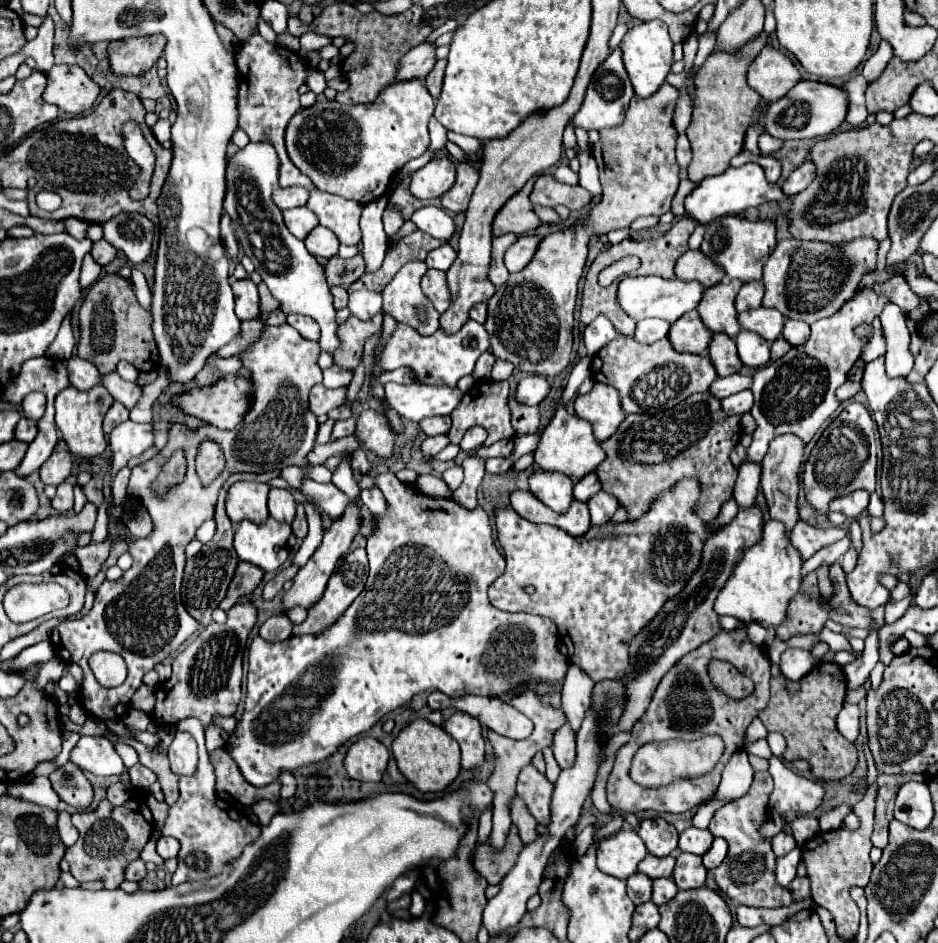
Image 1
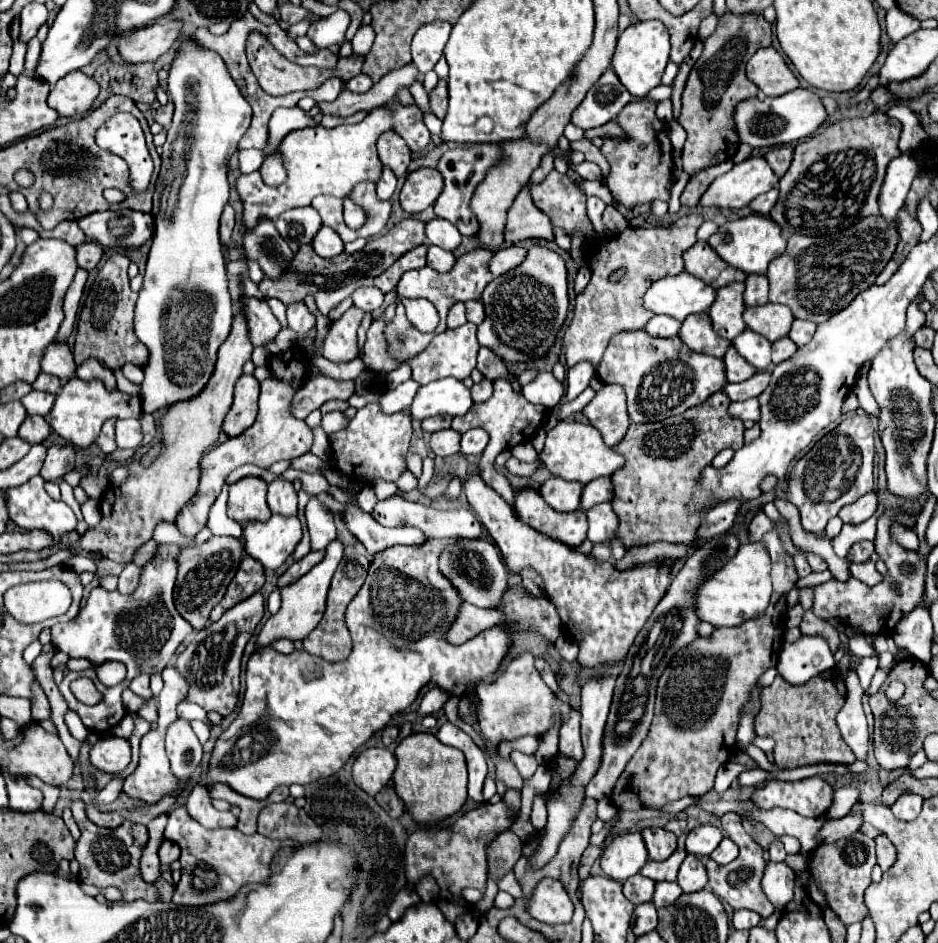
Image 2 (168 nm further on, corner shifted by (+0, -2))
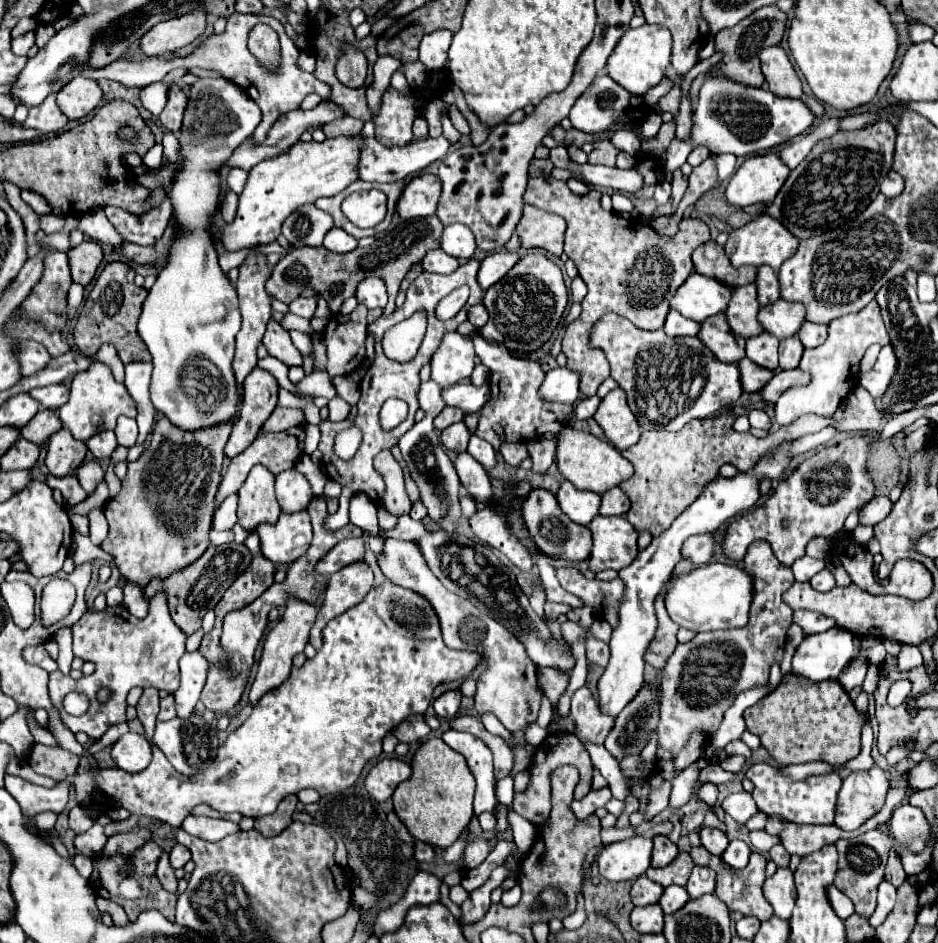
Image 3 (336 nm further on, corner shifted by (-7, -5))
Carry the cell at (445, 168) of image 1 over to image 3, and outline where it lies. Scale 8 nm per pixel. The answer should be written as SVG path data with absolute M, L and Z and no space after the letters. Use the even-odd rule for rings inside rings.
M419 174L405 186L405 190L397 202L397 212L403 220L431 216L437 210L439 194L441 194L439 176Z

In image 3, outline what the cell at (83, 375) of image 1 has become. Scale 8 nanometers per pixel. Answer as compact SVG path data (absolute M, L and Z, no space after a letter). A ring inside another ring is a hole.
M23 340L21 342L21 374L31 376L41 372L45 366L49 366L53 356L43 348L43 344L33 342L33 340Z

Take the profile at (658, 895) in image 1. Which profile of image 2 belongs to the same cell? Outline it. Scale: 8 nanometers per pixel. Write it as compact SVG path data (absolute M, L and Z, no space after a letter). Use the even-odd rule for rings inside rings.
M660 881L656 883L656 891L654 891L654 905L656 907L666 907L672 905L678 897L680 897L682 889L678 883L670 883L670 881Z

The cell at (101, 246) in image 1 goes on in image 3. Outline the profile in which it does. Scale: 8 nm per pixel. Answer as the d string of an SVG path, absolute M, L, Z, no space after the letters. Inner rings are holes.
M87 240L79 246L69 250L69 262L71 262L71 278L83 286L87 286L93 278L103 260L101 244Z

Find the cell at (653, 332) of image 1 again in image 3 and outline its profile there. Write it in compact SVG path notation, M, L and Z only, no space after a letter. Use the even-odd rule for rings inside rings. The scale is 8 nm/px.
M669 310L667 314L667 320L665 320L665 326L663 326L665 334L675 338L675 336L695 336L699 332L699 324L695 320L689 320L689 318L683 318L679 312L675 310Z

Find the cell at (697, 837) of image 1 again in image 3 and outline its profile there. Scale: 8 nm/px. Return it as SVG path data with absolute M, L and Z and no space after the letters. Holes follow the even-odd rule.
M701 828L699 832L699 838L701 838L701 846L711 852L713 856L721 856L729 844L727 836L723 830L717 830L717 828Z

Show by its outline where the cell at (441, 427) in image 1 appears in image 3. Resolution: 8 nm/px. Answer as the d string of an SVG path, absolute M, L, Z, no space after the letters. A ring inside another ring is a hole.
M445 406L441 412L439 412L439 416L435 418L435 428L437 430L445 430L447 426L451 426L451 424L455 424L455 422L461 422L463 420L463 412L459 410L459 408L449 408L449 406Z

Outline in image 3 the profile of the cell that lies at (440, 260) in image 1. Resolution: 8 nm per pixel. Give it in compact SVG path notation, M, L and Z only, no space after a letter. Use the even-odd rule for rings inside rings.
M441 248L427 252L427 256L423 258L423 270L425 272L435 272L435 274L451 274L459 268L457 258L449 256L447 252L443 252Z

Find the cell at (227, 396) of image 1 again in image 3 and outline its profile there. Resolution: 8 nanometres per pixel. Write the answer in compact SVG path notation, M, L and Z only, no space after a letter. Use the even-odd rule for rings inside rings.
M255 368L243 382L241 414L225 446L225 454L229 458L241 454L257 438L263 422L271 416L275 406L277 406L275 378L269 372Z

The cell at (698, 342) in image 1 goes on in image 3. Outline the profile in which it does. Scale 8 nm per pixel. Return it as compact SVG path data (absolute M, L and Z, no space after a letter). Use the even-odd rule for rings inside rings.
M717 314L715 318L707 318L701 322L701 330L697 338L721 360L721 362L739 362L745 356L745 342L737 344L725 314Z

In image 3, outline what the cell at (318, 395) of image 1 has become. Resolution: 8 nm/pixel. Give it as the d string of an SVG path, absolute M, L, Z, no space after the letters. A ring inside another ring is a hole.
M277 406L261 430L263 432L281 432L281 430L289 430L293 426L305 426L305 422L307 420L305 420L303 410Z

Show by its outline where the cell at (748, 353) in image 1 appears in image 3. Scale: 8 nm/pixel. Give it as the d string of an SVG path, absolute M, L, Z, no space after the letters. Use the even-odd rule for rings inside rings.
M769 332L747 338L747 358L767 370L775 370L779 366L778 348L779 340Z

